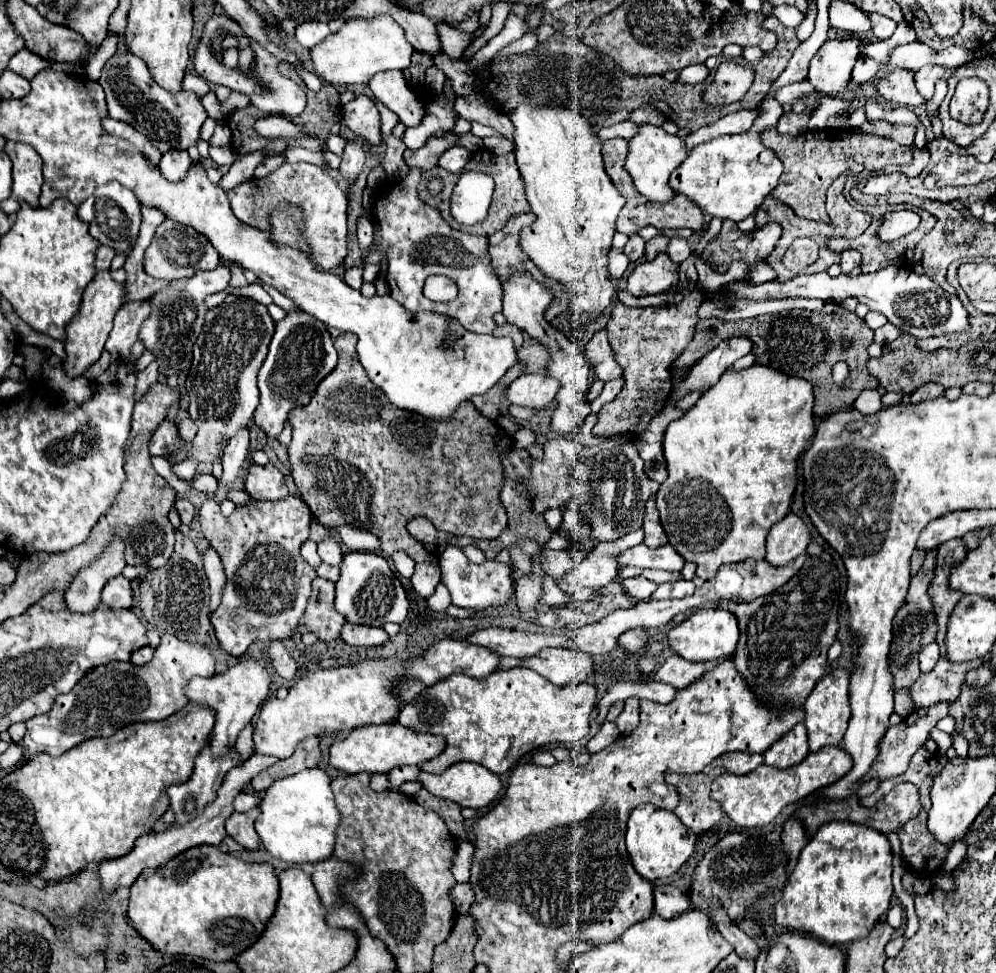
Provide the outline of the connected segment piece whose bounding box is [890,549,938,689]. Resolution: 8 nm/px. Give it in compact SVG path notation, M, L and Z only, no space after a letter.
M930 549L926 553L926 559L924 559L920 571L910 581L908 595L906 595L902 607L898 609L896 617L894 617L894 637L892 637L892 645L890 645L890 669L892 669L894 681L896 681L896 689L898 687L908 689L908 687L914 685L914 681L920 675L918 653L920 653L920 649L924 649L924 645L932 643L936 639L936 633L938 633L934 605L932 605L932 599L928 597L928 587L932 583L934 569L936 569L936 549Z

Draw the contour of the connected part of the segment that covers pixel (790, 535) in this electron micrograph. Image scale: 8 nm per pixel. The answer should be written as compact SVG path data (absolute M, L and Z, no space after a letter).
M790 513L770 529L766 539L766 561L774 567L784 567L798 555L804 555L810 541L812 535L808 525L802 517Z

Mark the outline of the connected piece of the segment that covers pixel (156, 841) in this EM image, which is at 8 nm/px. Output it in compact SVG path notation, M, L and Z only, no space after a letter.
M256 753L252 755L248 761L244 761L242 765L236 765L232 767L226 777L224 777L224 783L218 791L218 797L212 805L208 805L208 809L204 809L204 813L196 819L196 821L190 821L182 827L178 825L170 825L168 829L160 831L160 833L150 833L150 835L142 835L140 839L136 839L136 845L130 853L122 855L122 857L116 857L116 859L108 859L108 861L102 861L100 863L100 881L102 881L102 889L104 891L118 891L118 889L124 889L124 887L130 887L136 877L148 869L148 867L160 867L160 865L166 865L170 859L178 857L180 853L184 853L186 849L190 847L196 847L196 845L220 845L222 839L226 837L226 831L224 831L224 823L228 821L228 817L234 813L232 809L232 801L234 797L244 789L244 785L248 785L258 773L266 771L268 767L272 767L274 763L278 761L278 757L270 757L270 755L262 755L262 753Z

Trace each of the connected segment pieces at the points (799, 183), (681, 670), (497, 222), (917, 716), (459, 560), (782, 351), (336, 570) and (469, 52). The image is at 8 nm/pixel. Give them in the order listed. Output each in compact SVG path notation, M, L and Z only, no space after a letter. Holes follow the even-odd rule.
M768 129L762 133L762 141L770 145L782 157L784 173L780 177L778 187L772 191L772 197L786 203L798 217L824 221L828 213L824 209L826 191L833 181L846 173L850 165L866 165L866 149L868 149L868 135L860 131L842 131L842 129L822 129L822 131L808 131L798 137L780 137L776 129Z
M672 655L654 673L654 681L664 681L674 687L684 687L684 685L690 685L692 681L696 681L696 677L700 677L700 673L714 669L716 665L718 665L718 661L716 663L690 663L690 661L684 661L680 655Z
M480 149L480 151L476 151L472 155L472 159L464 167L464 171L482 171L486 175L492 175L492 179L496 183L488 217L482 223L476 223L472 227L464 227L464 231L468 231L468 233L480 233L480 235L492 235L498 229L502 229L510 217L530 211L530 203L528 203L526 193L524 193L524 181L522 181L522 175L520 175L520 171L516 167L516 161L514 161L512 153L508 157L498 157L492 151L488 151L488 149Z
M942 701L942 703L936 703L928 709L916 709L912 715L908 715L900 725L896 727L890 727L888 733L884 735L884 741L880 743L880 755L876 757L874 765L872 765L872 771L864 777L866 779L872 779L872 777L878 777L878 779L888 779L888 777L894 777L894 775L902 775L906 769L908 769L908 763L912 759L912 755L924 747L930 731L936 727L936 723L948 715L948 709L950 709L950 703L948 701Z
M446 547L446 551L438 557L442 567L442 583L448 587L452 595L452 603L464 609L484 611L490 607L506 607L514 599L514 581L512 581L512 567L510 563L488 559L482 565L472 563L460 547Z
M826 303L820 311L792 309L784 313L760 315L760 317L740 319L740 321L722 321L718 317L700 319L696 323L692 345L688 345L688 349L684 349L684 353L676 359L674 369L686 371L686 367L692 367L720 341L730 337L748 337L754 343L752 353L756 355L756 363L810 381L814 385L814 397L816 397L814 415L820 419L830 413L850 409L862 389L878 387L878 381L866 369L866 363L870 359L868 345L874 341L874 331L866 325L864 319L856 317L856 313L852 311L846 311L838 303ZM842 339L848 339L850 347L842 347ZM836 361L846 361L852 369L852 375L844 383L844 387L836 387L832 381L832 365Z
M322 563L318 569L316 569L318 577L324 577L324 579L330 579L330 581L338 581L340 577L340 567L332 567L328 563Z
M500 3L500 5L494 5L494 7L492 7L492 19L490 19L488 27L486 27L484 33L482 33L474 43L470 43L470 47L464 51L464 55L466 55L464 61L470 61L470 59L474 57L474 53L478 53L478 49L482 49L482 47L504 27L504 21L506 21L508 13L510 13L510 3Z

